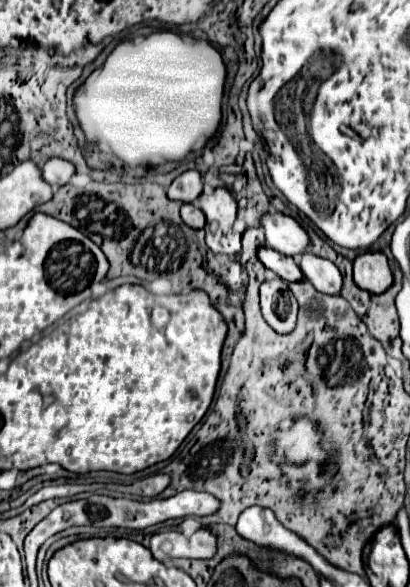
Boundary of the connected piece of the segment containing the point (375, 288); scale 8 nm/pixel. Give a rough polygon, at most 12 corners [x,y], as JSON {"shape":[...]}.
{"shape":[[380,251],[354,259],[354,283],[374,295],[394,283]]}

